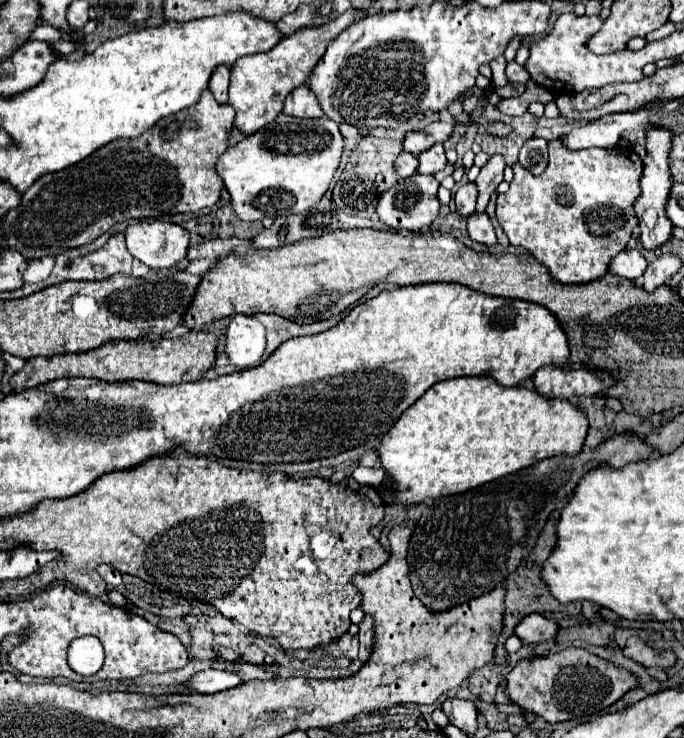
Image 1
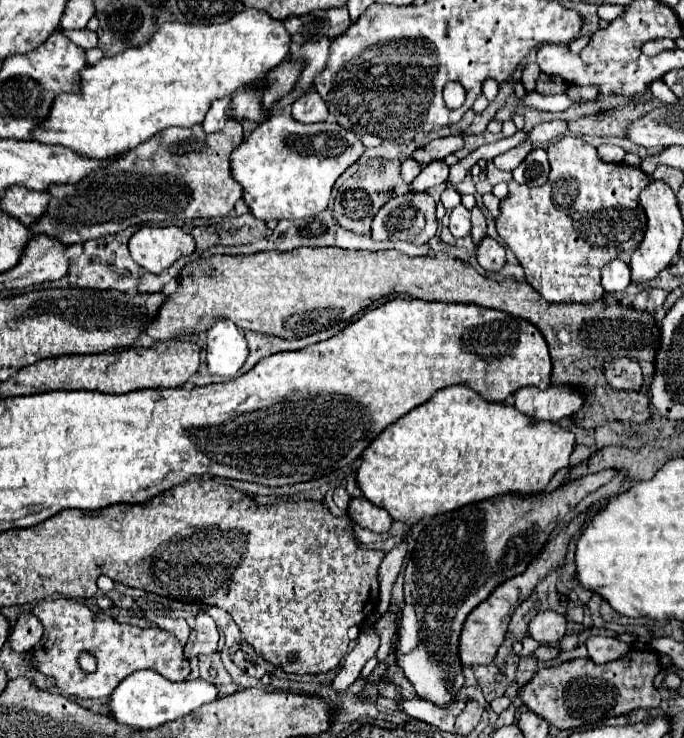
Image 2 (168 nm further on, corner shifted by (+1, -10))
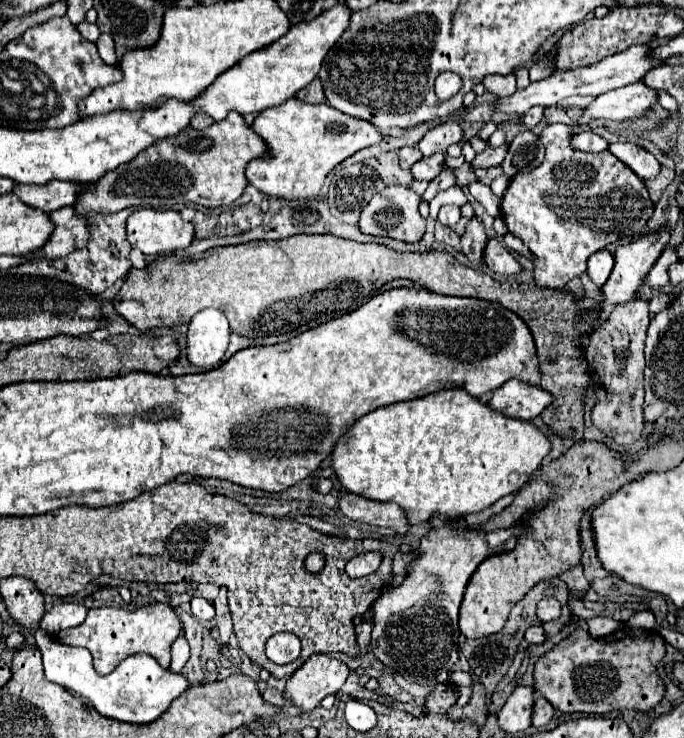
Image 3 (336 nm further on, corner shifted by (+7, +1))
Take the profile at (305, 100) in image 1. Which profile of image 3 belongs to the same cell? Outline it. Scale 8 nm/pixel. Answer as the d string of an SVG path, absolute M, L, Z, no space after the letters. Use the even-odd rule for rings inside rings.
M316 78L308 88L306 88L306 102L310 104L320 104L320 102L326 102L326 96L324 96L324 90L322 90L322 84L320 80Z

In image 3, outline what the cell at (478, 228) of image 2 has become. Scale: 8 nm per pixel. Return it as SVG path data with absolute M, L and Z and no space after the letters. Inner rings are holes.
M476 216L470 218L470 222L466 226L466 232L462 236L462 252L464 252L464 256L474 264L482 264L486 242L488 242L488 238L484 234L482 222Z

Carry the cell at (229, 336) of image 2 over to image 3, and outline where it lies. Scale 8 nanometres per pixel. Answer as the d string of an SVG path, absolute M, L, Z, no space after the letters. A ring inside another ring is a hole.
M206 308L192 316L186 332L186 354L190 364L212 370L222 364L222 356L228 348L230 326L222 312Z

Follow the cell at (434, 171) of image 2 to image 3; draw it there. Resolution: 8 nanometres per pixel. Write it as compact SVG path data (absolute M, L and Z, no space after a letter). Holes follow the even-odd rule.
M438 152L438 154L430 156L430 158L422 158L420 162L416 162L412 166L412 174L414 174L416 180L430 182L442 172L442 168L444 168L444 154Z

